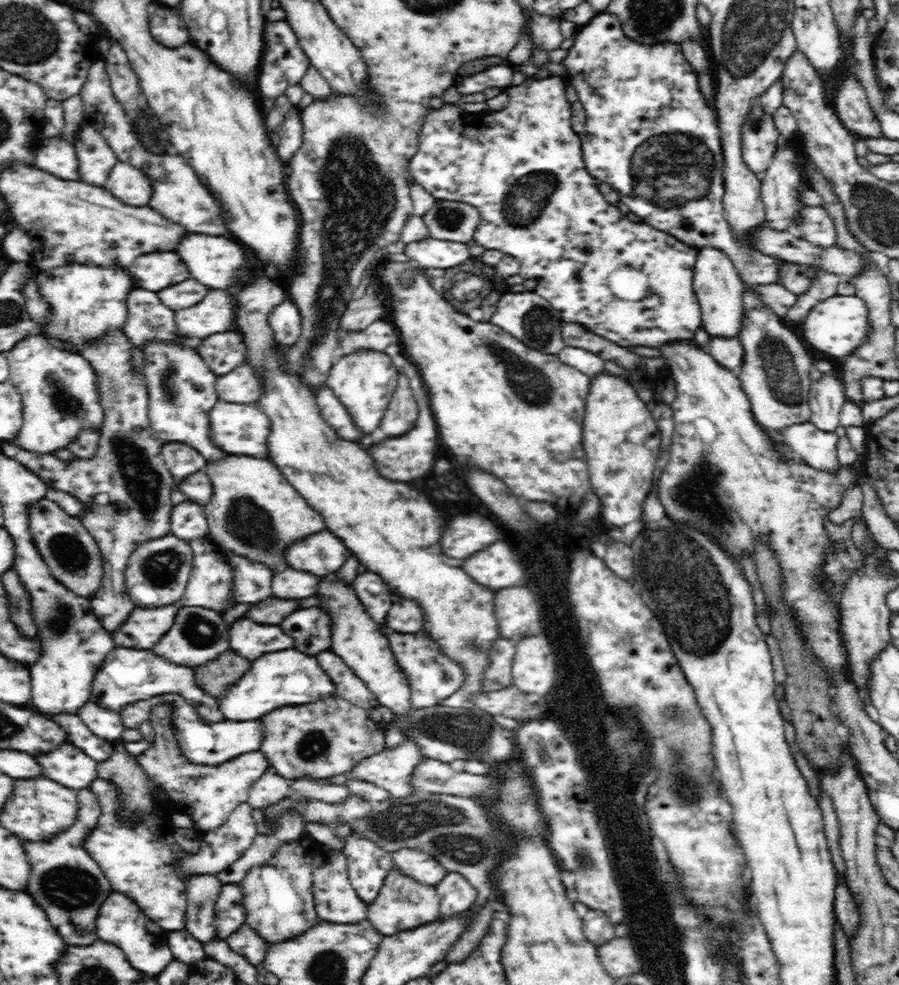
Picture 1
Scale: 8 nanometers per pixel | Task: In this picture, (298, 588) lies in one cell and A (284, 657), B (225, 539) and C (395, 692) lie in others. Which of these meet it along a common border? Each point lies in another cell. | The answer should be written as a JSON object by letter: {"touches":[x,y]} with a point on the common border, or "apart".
{"A":"apart","B":{"touches":[282,571]},"C":{"touches":[319,585]}}

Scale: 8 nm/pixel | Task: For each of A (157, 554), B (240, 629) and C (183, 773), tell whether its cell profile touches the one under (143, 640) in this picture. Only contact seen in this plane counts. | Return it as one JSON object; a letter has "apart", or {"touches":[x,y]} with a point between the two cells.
{"A":{"touches":[157,606]},"B":"apart","C":"apart"}

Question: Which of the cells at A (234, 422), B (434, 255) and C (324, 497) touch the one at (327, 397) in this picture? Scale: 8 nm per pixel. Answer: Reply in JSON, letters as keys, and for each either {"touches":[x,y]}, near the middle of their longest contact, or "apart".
{"A":"apart","B":"apart","C":{"touches":[329,424]}}

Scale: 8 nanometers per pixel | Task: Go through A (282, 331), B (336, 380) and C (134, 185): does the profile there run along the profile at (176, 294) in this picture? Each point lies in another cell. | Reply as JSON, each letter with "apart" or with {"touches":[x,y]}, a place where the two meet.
{"A":"apart","B":"apart","C":"apart"}

